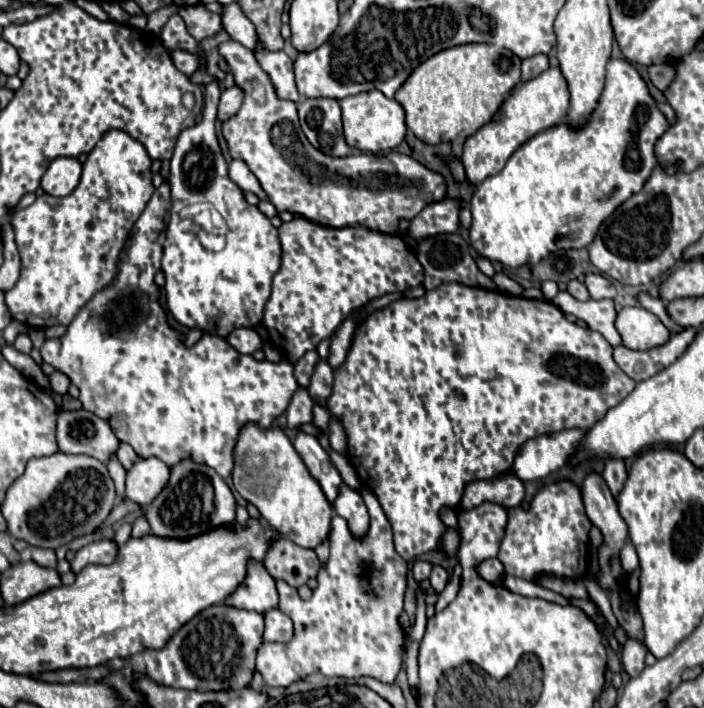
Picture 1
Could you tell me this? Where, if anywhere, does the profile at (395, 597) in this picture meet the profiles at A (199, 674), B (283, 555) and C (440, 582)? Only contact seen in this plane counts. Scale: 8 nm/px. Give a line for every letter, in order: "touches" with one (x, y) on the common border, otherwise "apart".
A: touches (256, 655)
B: touches (286, 582)
C: apart

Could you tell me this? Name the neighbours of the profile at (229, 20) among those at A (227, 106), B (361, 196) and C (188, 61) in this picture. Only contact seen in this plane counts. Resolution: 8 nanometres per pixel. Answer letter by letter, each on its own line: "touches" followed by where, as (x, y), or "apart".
A: apart
B: touches (241, 44)
C: apart

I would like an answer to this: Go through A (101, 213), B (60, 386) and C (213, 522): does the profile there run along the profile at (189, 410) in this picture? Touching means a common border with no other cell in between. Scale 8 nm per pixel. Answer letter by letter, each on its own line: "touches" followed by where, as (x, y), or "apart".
A: touches (118, 257)
B: touches (65, 375)
C: touches (200, 463)

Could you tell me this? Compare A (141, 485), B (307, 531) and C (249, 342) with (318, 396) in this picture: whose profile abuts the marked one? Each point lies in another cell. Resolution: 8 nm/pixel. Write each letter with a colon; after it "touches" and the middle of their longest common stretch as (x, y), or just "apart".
A: apart
B: apart
C: apart

